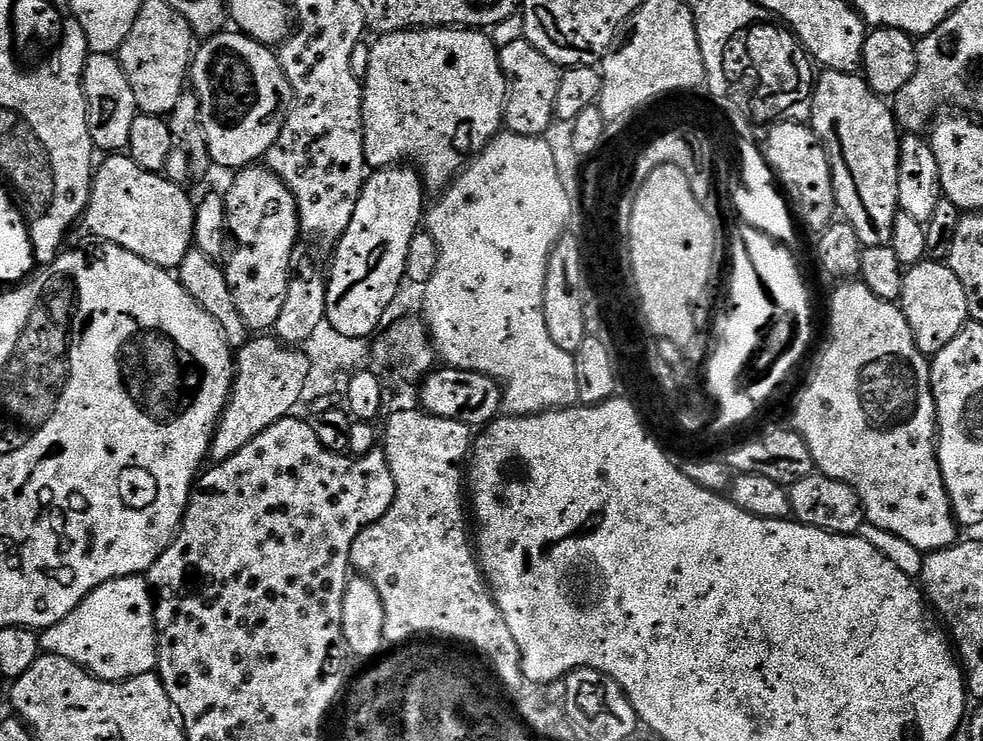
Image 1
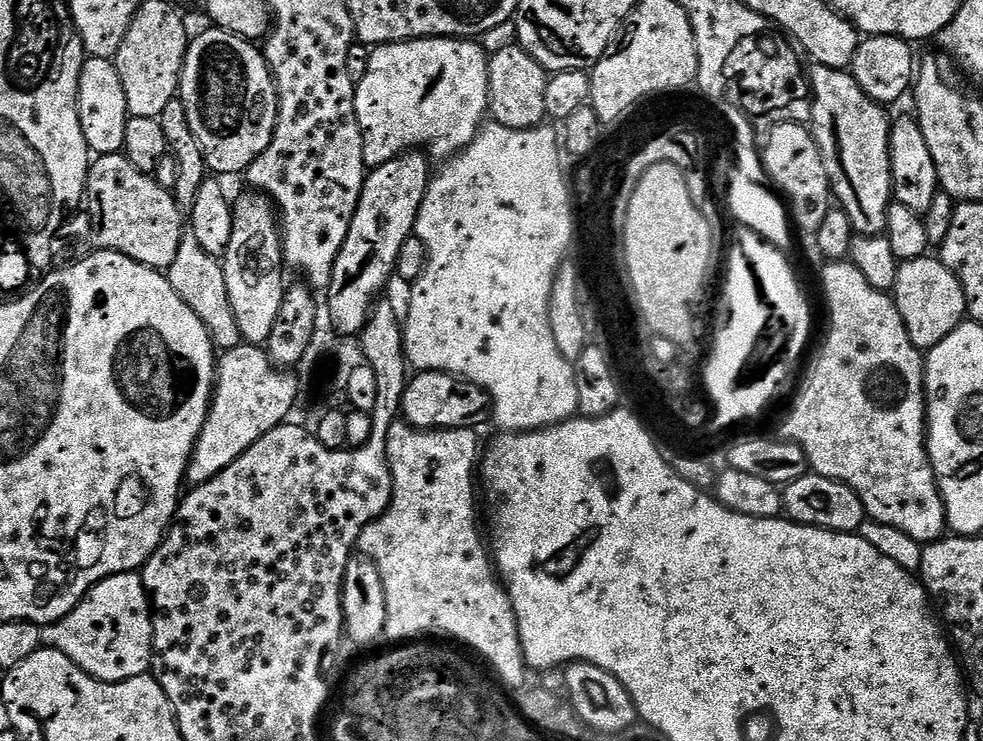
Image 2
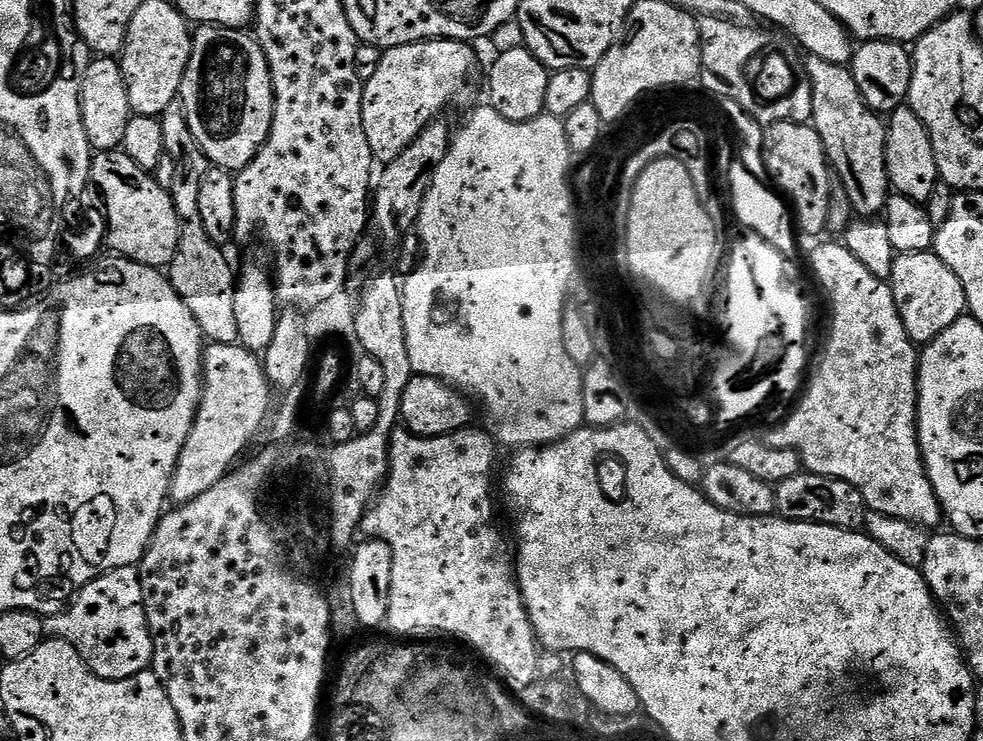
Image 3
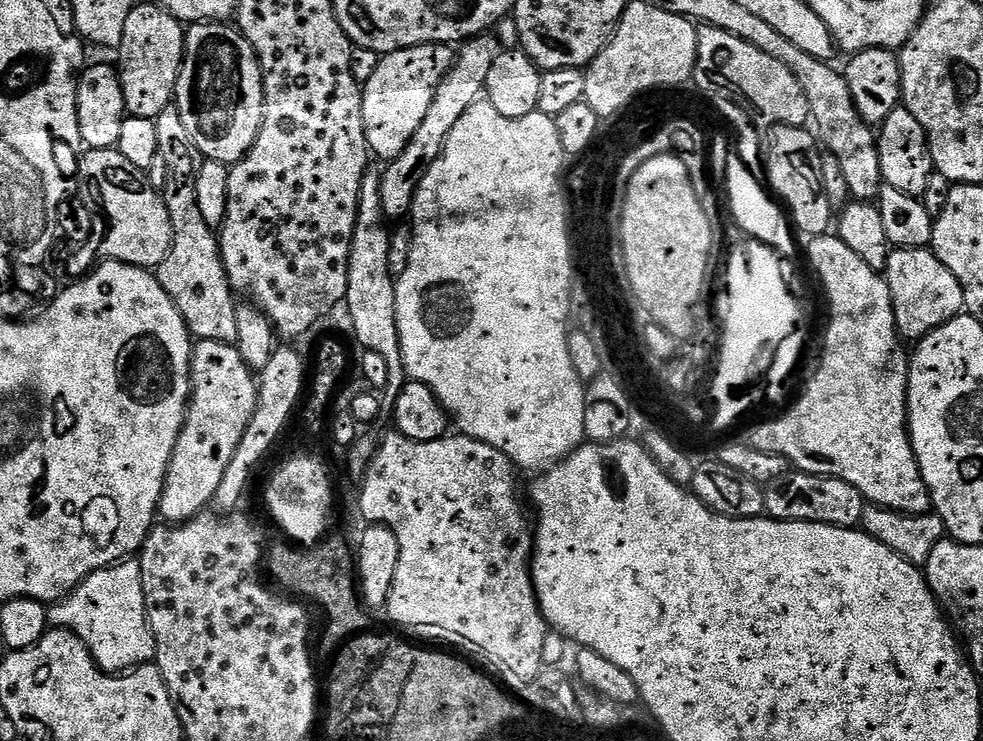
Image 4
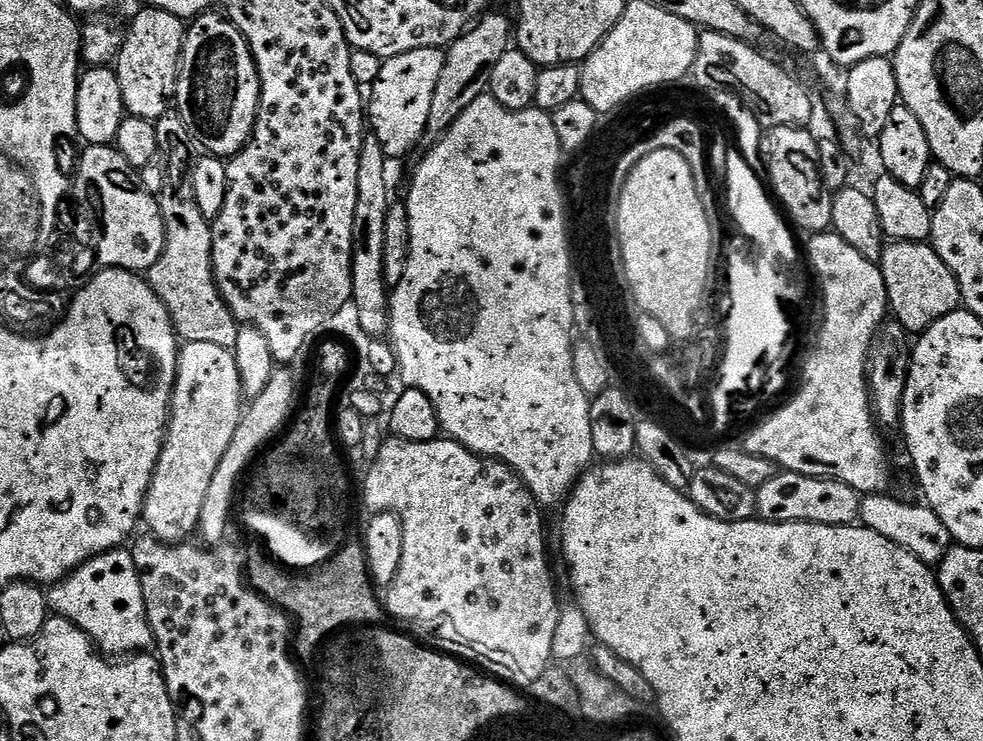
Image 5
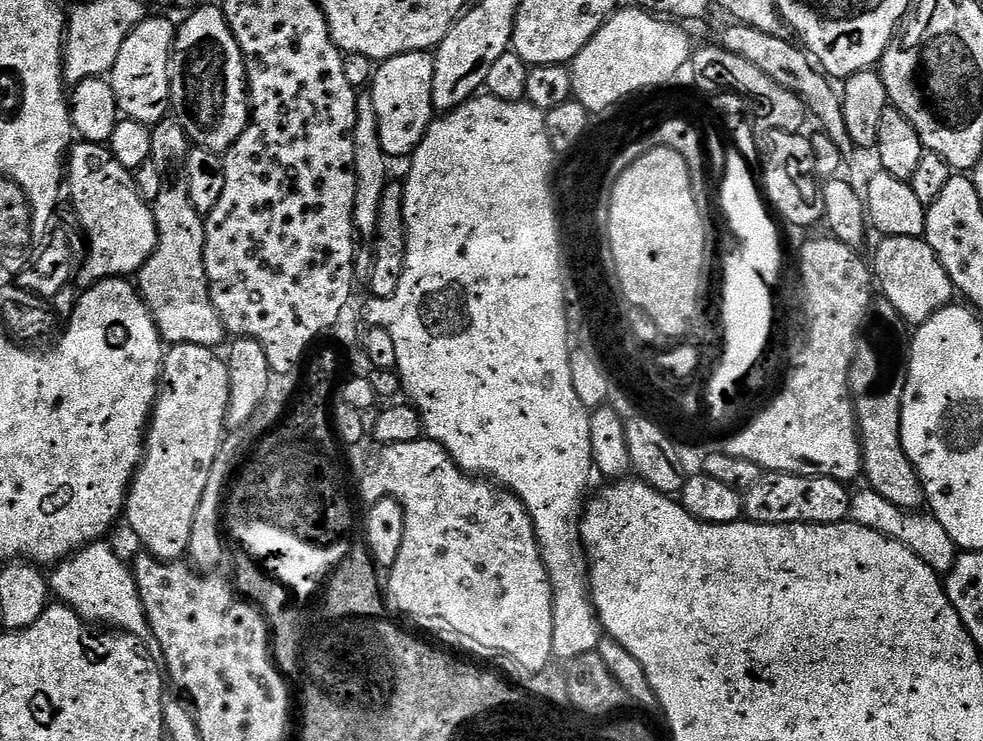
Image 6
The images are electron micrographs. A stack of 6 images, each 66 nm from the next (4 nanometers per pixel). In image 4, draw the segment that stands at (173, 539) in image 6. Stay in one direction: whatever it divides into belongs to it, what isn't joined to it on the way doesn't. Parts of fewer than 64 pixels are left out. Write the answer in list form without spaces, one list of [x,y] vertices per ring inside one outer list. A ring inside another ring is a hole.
[[[201,340],[193,347],[192,350],[192,395],[187,412],[184,414],[184,425],[180,431],[178,442],[172,451],[172,457],[168,463],[168,473],[164,475],[164,489],[160,494],[160,507],[158,516],[161,521],[167,522],[169,525],[175,526],[184,524],[188,520],[194,519],[199,512],[205,511],[215,501],[216,491],[222,482],[222,474],[226,474],[226,466],[230,464],[230,458],[234,456],[234,450],[238,448],[238,442],[242,440],[242,434],[246,432],[246,426],[250,422],[250,418],[256,409],[256,393],[258,391],[258,380],[254,375],[253,369],[249,368],[247,362],[242,358],[242,354],[237,350],[235,344],[223,344],[222,342],[214,342],[213,340]]]

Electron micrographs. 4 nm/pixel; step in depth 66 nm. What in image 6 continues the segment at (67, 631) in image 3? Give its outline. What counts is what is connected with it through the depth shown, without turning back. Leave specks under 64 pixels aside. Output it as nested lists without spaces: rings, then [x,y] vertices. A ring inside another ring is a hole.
[[[93,542],[72,553],[50,572],[50,592],[59,603],[73,608],[83,620],[112,630],[130,632],[143,637],[149,631],[148,619],[144,616],[142,598],[132,577],[131,567],[108,542]]]

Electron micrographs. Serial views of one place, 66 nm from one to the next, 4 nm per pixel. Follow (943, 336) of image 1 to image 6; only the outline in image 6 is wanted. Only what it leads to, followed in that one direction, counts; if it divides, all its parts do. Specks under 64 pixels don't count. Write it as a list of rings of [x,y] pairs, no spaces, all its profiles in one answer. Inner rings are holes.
[[[886,236],[879,242],[881,244],[870,259],[870,268],[879,291],[880,288],[884,291],[881,292],[883,299],[888,300],[894,310],[898,310],[900,320],[905,325],[925,324],[938,310],[953,303],[954,289],[950,274],[946,274],[942,262],[938,262],[927,240]]]

